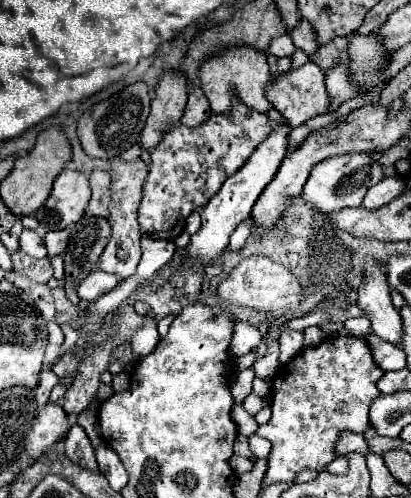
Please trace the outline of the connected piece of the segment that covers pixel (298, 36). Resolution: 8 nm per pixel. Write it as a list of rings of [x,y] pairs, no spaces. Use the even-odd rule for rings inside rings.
[[[299,21],[297,23],[297,29],[293,29],[291,39],[293,39],[295,47],[301,49],[307,57],[313,57],[313,53],[319,47],[317,41],[315,41],[315,37],[313,37],[313,29],[309,29],[309,23],[307,21]]]

